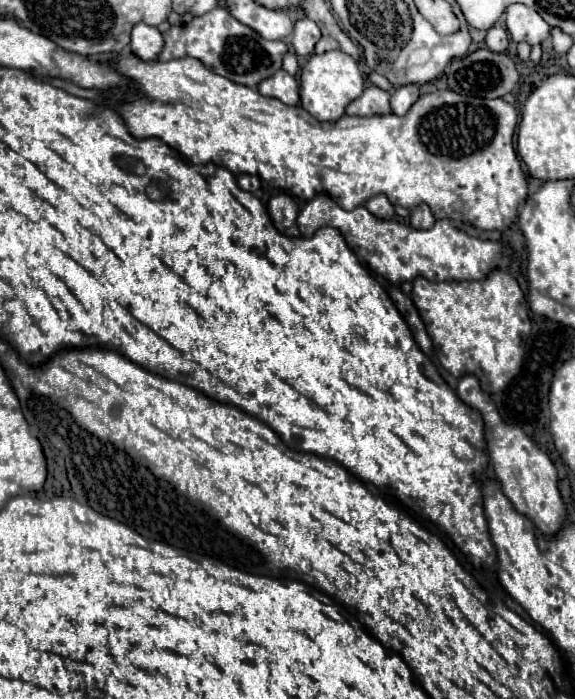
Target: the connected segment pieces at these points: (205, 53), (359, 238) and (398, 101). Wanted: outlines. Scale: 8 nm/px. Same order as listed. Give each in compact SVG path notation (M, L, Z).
M214 8L208 14L194 18L190 24L172 26L164 32L164 50L158 60L174 60L174 58L198 58L212 72L248 88L256 88L264 78L276 74L282 68L282 60L288 52L288 46L280 40L262 40L252 28L244 26L236 18L228 14L224 8Z
M326 194L312 198L298 214L298 228L302 236L310 238L322 226L338 228L348 240L348 246L354 250L354 254L370 270L388 278L392 284L414 280L414 276L424 276L432 282L478 280L484 278L494 266L506 266L510 262L510 254L504 250L502 242L472 238L466 232L454 228L450 220L436 220L430 230L416 230L396 220L380 220L364 206L348 212Z
M408 84L408 86L400 86L396 88L396 92L390 96L390 106L392 106L392 112L398 114L398 116L404 116L410 106L418 100L418 86L414 84Z

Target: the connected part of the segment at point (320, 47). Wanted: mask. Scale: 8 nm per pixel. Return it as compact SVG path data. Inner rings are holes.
M322 36L316 44L313 54L323 54L324 52L335 49L340 49L336 41L329 36Z

